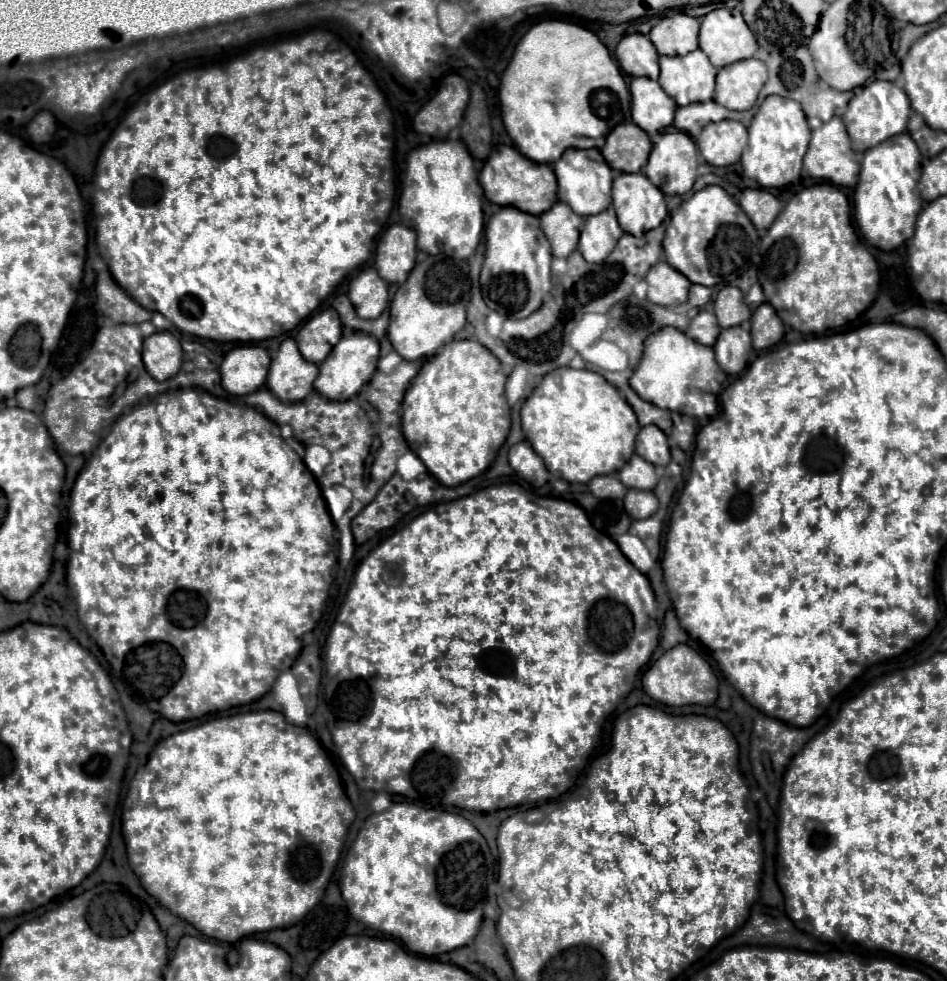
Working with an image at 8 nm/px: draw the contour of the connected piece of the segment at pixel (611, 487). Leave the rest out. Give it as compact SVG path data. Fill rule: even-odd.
M610 474L610 476L596 476L590 480L588 484L590 492L600 498L600 500L618 500L618 498L624 498L626 496L626 486L622 486L620 478Z

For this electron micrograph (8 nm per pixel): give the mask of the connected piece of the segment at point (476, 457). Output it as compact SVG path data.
M452 340L422 366L402 402L402 434L444 486L480 476L496 458L510 430L510 406L504 396L506 374L498 358L476 340Z

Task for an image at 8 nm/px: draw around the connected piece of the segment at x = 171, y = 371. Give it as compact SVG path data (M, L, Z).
M166 330L156 332L144 340L144 354L142 354L144 366L148 374L162 382L178 374L182 364L182 348L180 342Z

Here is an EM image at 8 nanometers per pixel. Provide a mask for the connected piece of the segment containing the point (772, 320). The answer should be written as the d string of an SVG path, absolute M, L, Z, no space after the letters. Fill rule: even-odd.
M764 302L752 314L752 344L756 350L772 348L784 338L784 324L776 310Z

